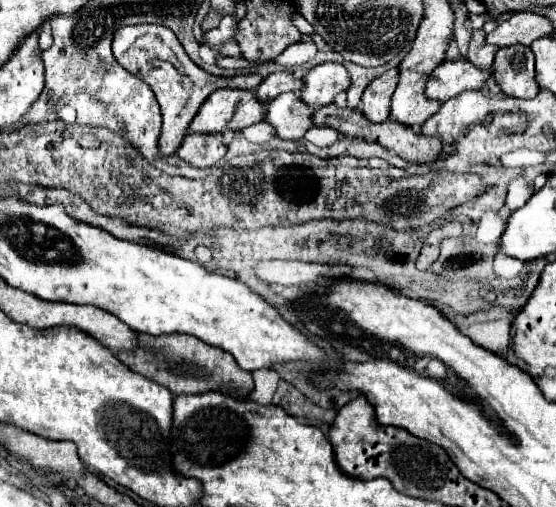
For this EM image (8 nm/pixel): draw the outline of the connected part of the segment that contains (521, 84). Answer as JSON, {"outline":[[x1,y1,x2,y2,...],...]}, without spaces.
{"outline":[[522,44,500,48,496,52,492,72,496,84,506,96,528,100,540,92,534,80,534,54]]}

